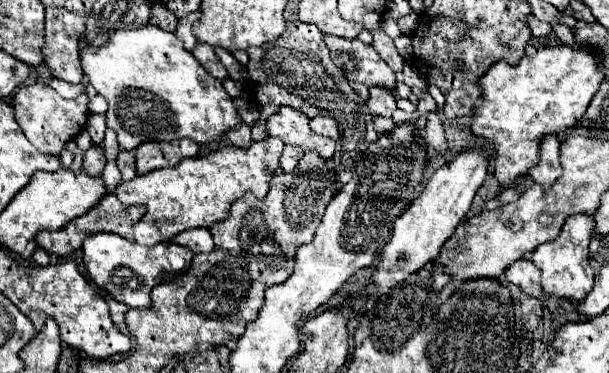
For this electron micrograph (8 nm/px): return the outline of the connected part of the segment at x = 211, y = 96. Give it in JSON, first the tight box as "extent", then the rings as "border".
{"extent":[80,25,242,151],"border":[[[130,25],[130,29],[116,31],[104,47],[94,49],[92,45],[86,45],[80,61],[94,89],[102,97],[106,97],[106,123],[116,131],[118,143],[126,151],[134,151],[138,145],[148,141],[176,141],[182,137],[192,139],[198,145],[208,145],[220,141],[222,135],[242,123],[242,117],[238,115],[232,97],[224,91],[222,83],[214,79],[192,53],[184,49],[182,41],[174,33],[166,33],[160,27],[144,25],[142,29],[134,29],[134,25]]]}

